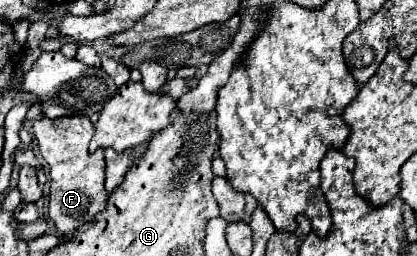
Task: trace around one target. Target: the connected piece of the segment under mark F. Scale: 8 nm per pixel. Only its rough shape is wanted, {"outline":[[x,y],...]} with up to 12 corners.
{"outline":[[84,115],[34,121],[50,219],[70,237],[106,209]]}

